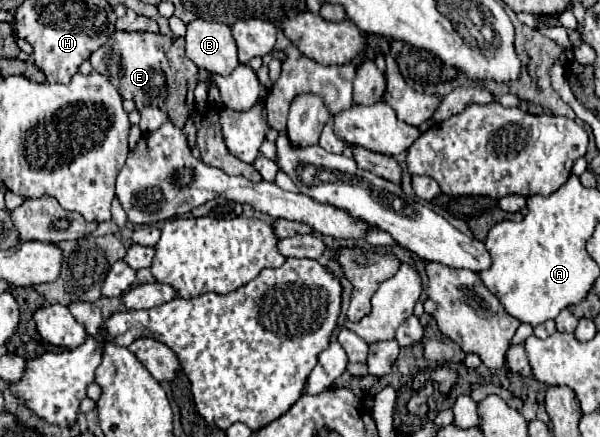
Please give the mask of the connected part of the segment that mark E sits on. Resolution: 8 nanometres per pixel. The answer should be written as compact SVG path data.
M114 32L106 46L98 48L92 56L92 70L104 74L120 92L122 98L134 100L136 110L144 106L156 106L168 112L170 122L178 128L184 126L186 118L196 110L194 88L198 84L198 66L188 60L184 52L184 38L176 42L162 34L138 34L138 32Z

